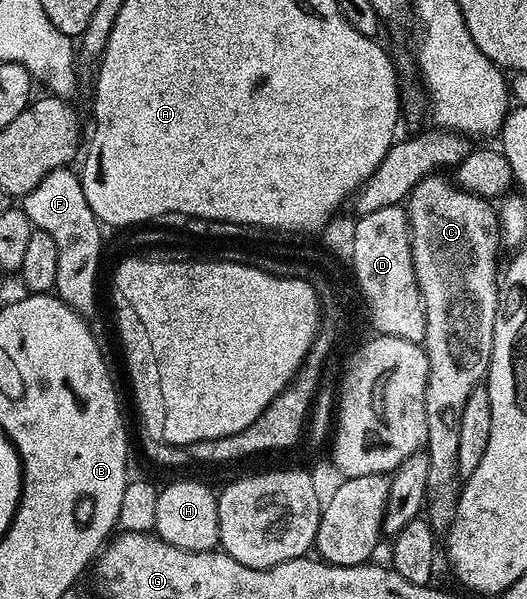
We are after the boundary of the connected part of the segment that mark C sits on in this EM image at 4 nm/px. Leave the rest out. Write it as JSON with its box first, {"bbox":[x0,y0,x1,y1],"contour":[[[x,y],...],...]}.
{"bbox":[406,172,502,532],"contour":[[[440,172],[427,174],[406,199],[408,231],[412,233],[412,263],[426,312],[426,336],[422,343],[428,357],[428,382],[422,387],[424,423],[428,433],[426,453],[430,460],[426,521],[436,532],[447,531],[460,499],[457,464],[462,408],[466,408],[466,396],[478,389],[488,372],[498,293],[496,261],[502,251],[500,219],[493,203],[464,190],[451,177],[443,178],[442,175]]]}

